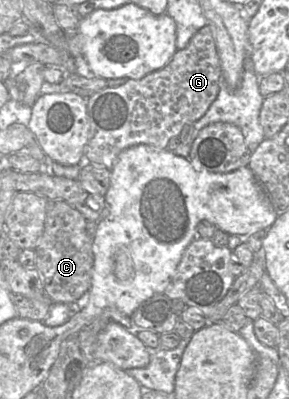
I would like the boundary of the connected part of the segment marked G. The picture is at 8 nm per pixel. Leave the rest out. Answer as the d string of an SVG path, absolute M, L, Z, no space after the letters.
M207 24L194 34L185 48L177 50L162 69L141 79L128 79L121 86L106 87L85 98L89 119L89 139L84 159L111 171L119 155L133 146L144 144L157 149L167 149L172 137L178 136L185 125L192 125L206 113L220 91L221 81L222 68L215 43L214 27Z

